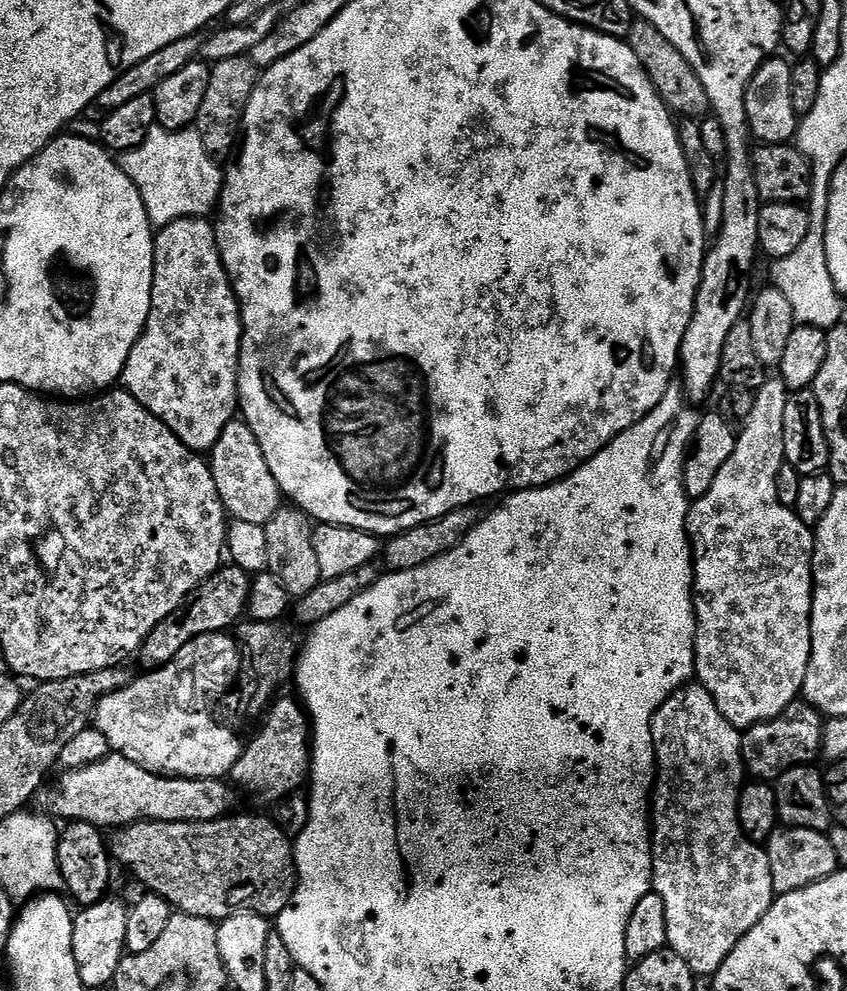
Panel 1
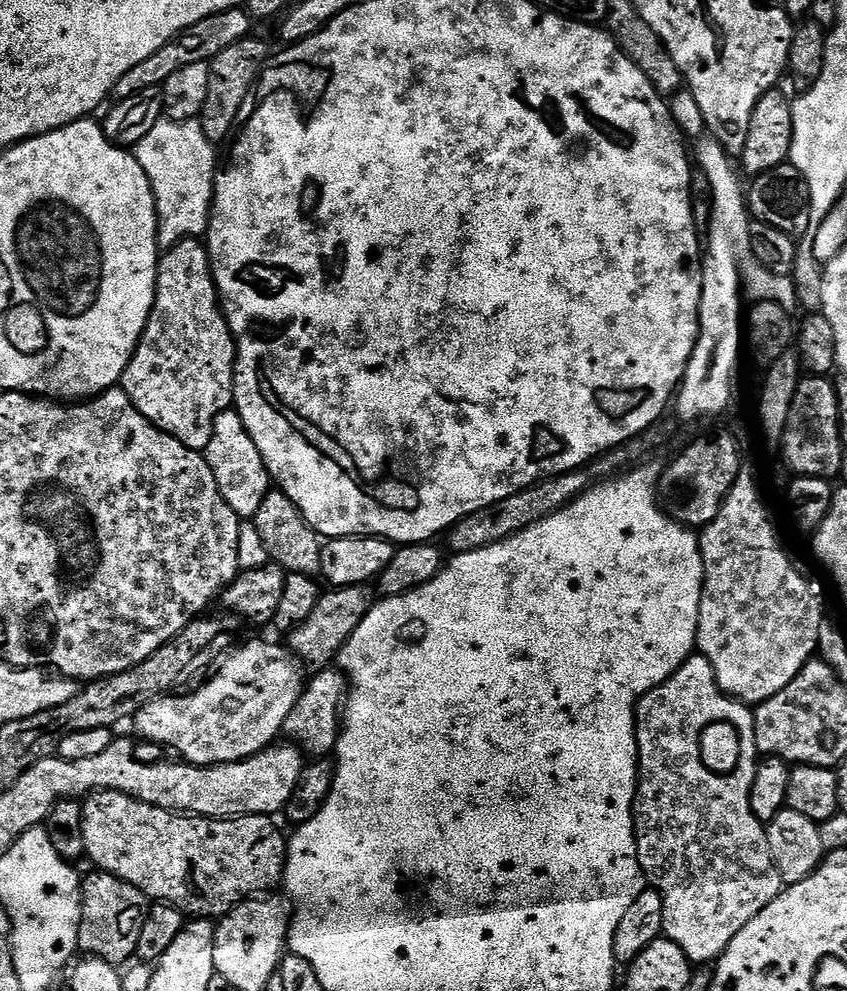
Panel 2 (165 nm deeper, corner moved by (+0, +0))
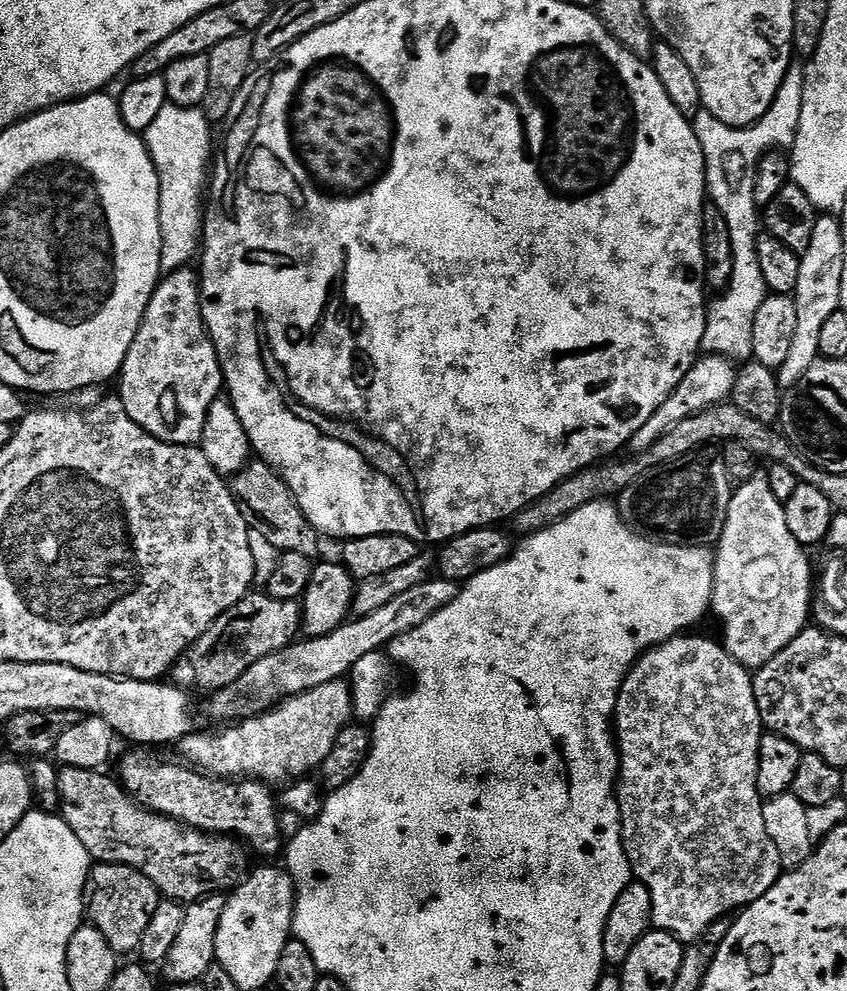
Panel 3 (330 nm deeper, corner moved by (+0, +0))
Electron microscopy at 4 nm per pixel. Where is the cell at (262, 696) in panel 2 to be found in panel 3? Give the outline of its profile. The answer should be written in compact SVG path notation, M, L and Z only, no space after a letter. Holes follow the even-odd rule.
M429 578L424 583L398 594L394 602L366 614L349 618L338 630L325 636L300 638L283 648L254 662L230 688L221 688L211 697L212 712L220 720L247 718L253 714L269 711L273 706L290 696L297 696L314 686L344 680L354 666L354 662L366 658L366 654L387 649L388 643L426 622L430 614L442 610L456 597L457 585L451 580Z

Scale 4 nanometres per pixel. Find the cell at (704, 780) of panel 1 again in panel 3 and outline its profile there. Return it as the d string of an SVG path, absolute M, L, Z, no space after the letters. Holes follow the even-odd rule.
M681 634L673 640L659 644L645 652L631 668L628 677L620 683L620 692L616 695L614 713L614 744L618 749L618 779L616 781L616 802L620 806L620 838L624 841L624 854L627 856L632 875L644 884L652 895L652 922L659 931L669 932L681 942L691 942L700 936L714 922L725 919L737 910L743 910L752 904L782 874L782 861L774 842L764 829L762 822L762 797L756 789L758 776L758 746L762 735L762 725L758 706L752 689L752 676L749 669L741 668L719 643L707 640L704 636Z

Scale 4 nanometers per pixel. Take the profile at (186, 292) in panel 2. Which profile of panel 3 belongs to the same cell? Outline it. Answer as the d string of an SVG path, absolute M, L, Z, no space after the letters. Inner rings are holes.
M191 267L179 268L176 272L169 272L157 284L154 294L150 298L150 302L146 306L146 314L142 318L142 322L138 326L138 334L134 338L134 342L130 346L130 350L124 359L124 365L120 368L118 377L118 395L122 406L126 410L128 417L137 424L144 432L148 432L154 438L158 438L167 444L186 444L195 445L197 441L203 437L204 422L206 414L210 410L210 406L216 400L221 399L222 393L225 391L224 372L220 369L220 359L218 358L212 340L208 336L208 331L204 329L204 319L201 317L200 310L200 281L197 273Z

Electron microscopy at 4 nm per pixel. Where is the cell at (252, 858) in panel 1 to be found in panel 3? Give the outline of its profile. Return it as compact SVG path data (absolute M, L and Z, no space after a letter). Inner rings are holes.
M61 767L56 777L59 811L93 861L130 866L154 882L161 897L181 902L223 893L241 879L245 849L235 839L185 828L175 820L149 812L113 777L111 780L104 774L91 768Z

